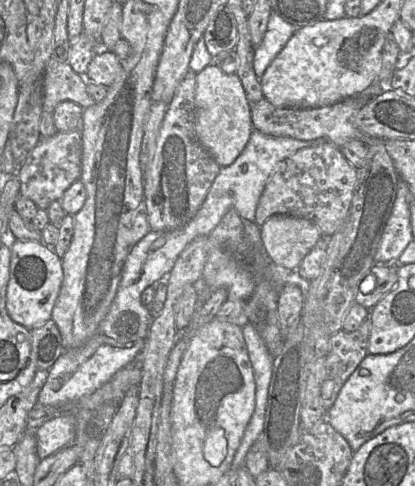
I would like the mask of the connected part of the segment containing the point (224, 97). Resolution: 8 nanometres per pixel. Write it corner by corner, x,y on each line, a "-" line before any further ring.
214,63
196,75
194,130
198,141
221,167
231,165
248,143
253,125
249,101
239,77
226,74

